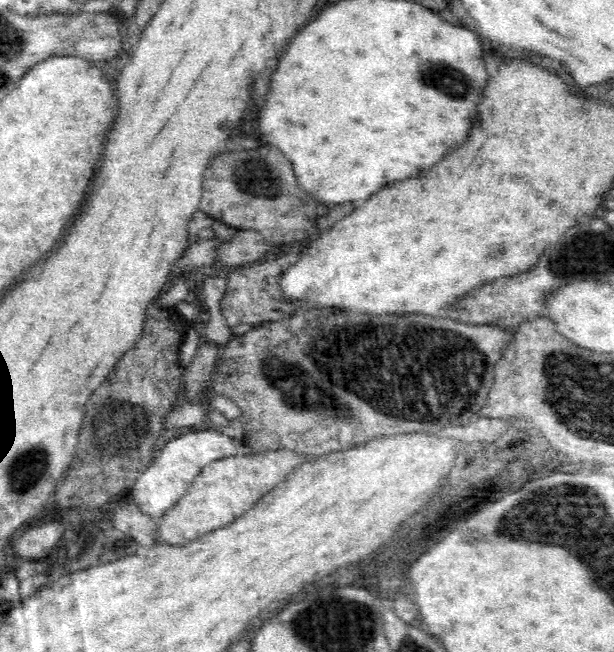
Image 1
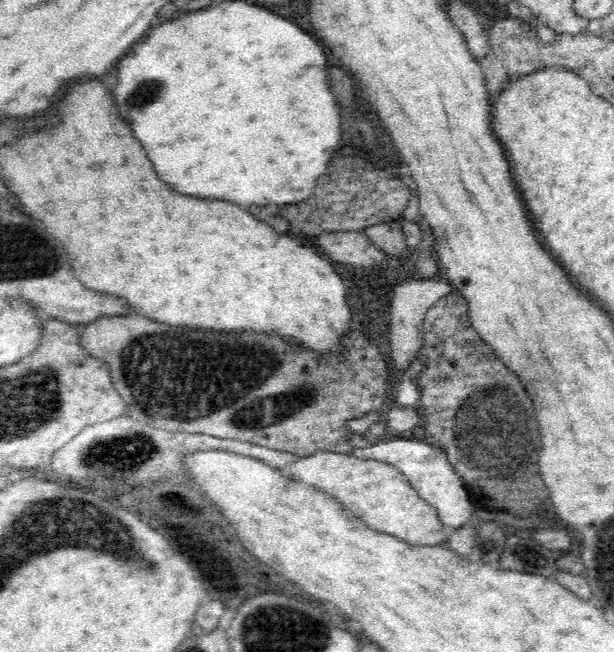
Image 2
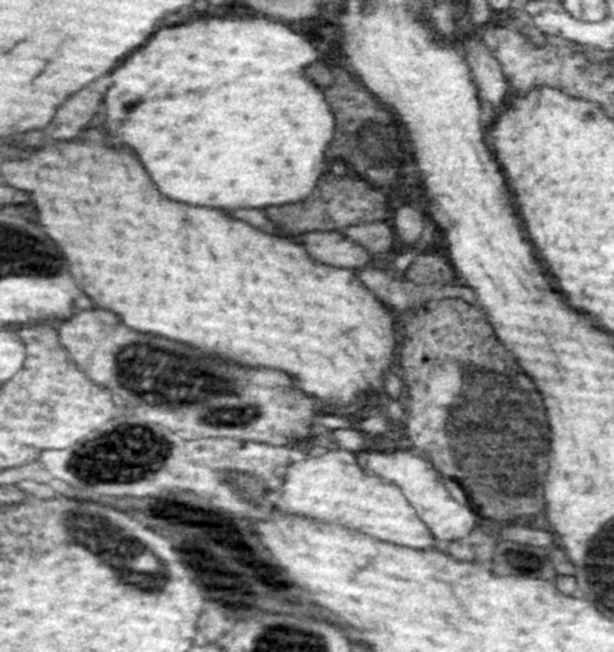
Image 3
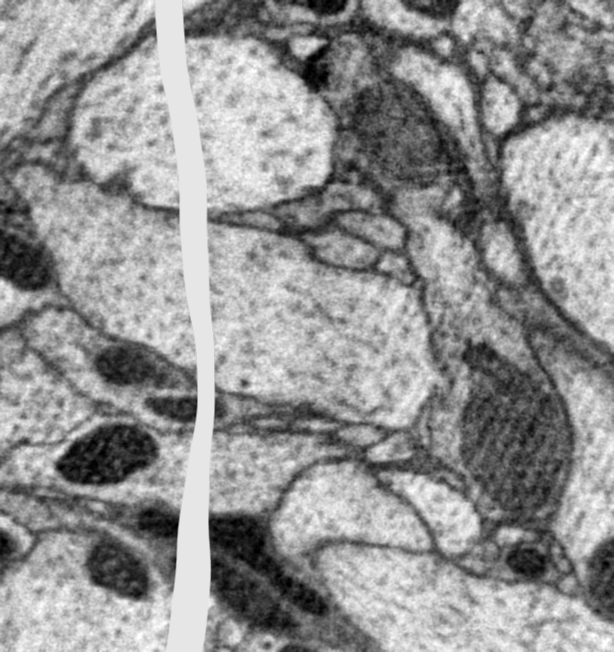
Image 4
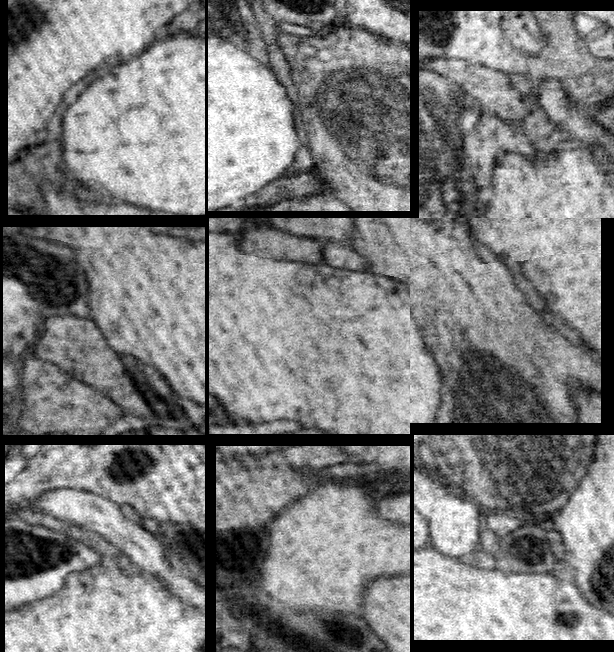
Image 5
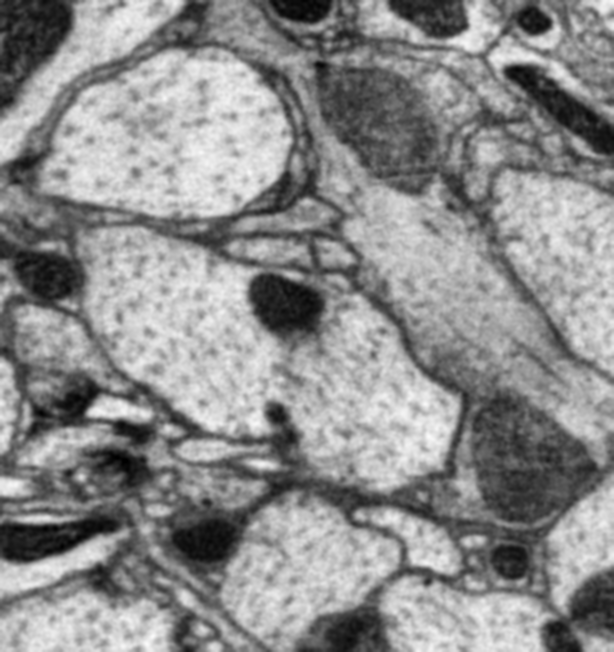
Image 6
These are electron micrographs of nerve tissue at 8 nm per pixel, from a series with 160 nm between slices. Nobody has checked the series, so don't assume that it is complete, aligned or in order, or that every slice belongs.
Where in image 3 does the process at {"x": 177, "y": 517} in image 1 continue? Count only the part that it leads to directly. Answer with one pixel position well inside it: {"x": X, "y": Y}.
{"x": 334, "y": 487}

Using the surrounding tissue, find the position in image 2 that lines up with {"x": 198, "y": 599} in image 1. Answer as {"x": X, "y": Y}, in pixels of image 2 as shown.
{"x": 415, "y": 599}

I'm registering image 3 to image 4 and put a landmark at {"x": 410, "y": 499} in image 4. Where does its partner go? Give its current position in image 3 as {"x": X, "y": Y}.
{"x": 396, "y": 499}

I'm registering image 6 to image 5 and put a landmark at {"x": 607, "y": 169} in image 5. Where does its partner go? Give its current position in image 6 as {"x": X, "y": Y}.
{"x": 608, "y": 159}

